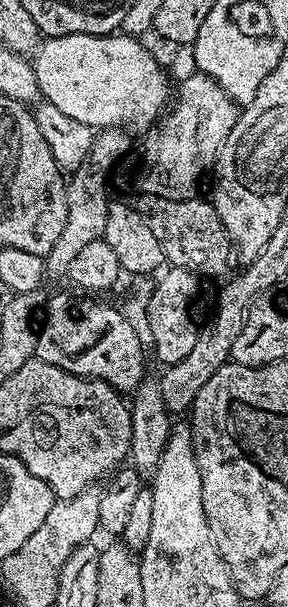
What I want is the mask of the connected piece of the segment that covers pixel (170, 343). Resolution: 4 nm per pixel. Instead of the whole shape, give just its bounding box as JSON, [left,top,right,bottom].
[148,266,202,367]

